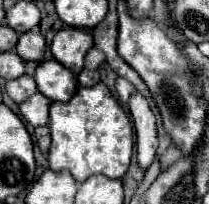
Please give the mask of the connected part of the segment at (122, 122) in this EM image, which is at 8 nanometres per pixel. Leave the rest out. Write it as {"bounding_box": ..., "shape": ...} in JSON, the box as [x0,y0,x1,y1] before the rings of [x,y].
{"bounding_box":[47,83,135,183],"shape":[[[105,83],[79,87],[71,101],[51,103],[49,115],[53,141],[47,159],[53,171],[69,171],[77,183],[95,173],[111,179],[121,179],[127,173],[135,141],[133,125]]]}

